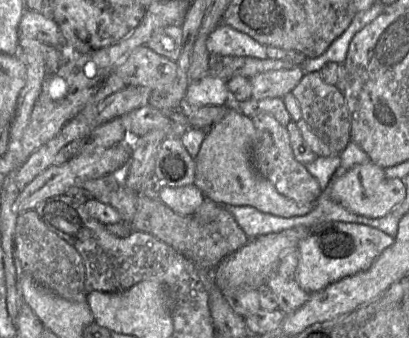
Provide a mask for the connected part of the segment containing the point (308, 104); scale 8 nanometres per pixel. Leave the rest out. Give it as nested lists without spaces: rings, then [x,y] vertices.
[[[309,72],[304,74],[291,94],[297,100],[302,119],[335,154],[339,154],[351,140],[350,119],[343,92],[335,85],[325,83],[319,72]]]

